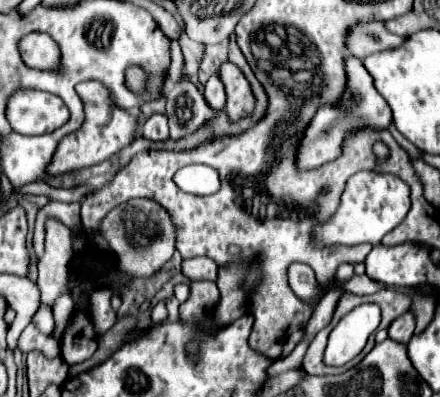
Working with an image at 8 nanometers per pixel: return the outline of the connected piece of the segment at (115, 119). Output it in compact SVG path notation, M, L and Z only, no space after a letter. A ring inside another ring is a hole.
M80 83L76 85L76 91L86 103L86 121L84 121L84 127L80 127L72 135L66 135L58 143L52 155L52 161L46 167L46 175L50 177L58 177L64 173L80 171L80 169L102 163L104 159L112 157L116 151L130 145L132 131L140 127L138 115L130 111L112 111L112 107L108 107L108 91L104 91L104 87L100 87L98 83Z

